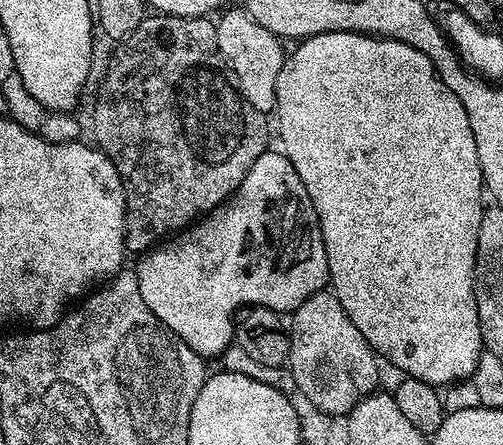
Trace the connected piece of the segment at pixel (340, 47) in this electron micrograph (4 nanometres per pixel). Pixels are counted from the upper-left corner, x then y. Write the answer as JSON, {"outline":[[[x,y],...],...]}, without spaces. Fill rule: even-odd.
{"outline":[[[322,33],[322,34],[321,34],[321,35],[313,35],[313,36],[312,36],[312,37],[308,37],[308,38],[306,38],[306,39],[303,39],[303,40],[300,40],[300,41],[299,41],[299,42],[298,42],[298,44],[296,44],[296,45],[299,45],[299,46],[297,46],[297,47],[296,47],[296,49],[295,49],[295,50],[293,50],[293,51],[292,51],[292,53],[291,53],[291,50],[290,50],[290,52],[288,52],[288,53],[287,53],[287,54],[286,54],[286,57],[285,57],[285,60],[284,60],[284,62],[283,62],[283,66],[282,66],[282,67],[281,67],[281,75],[277,75],[277,103],[276,103],[276,104],[275,104],[275,113],[276,113],[276,114],[277,114],[277,118],[278,118],[278,117],[279,117],[279,141],[280,141],[280,143],[281,143],[281,144],[283,144],[283,145],[280,145],[280,146],[281,146],[281,151],[282,151],[282,152],[283,152],[283,154],[285,154],[285,155],[286,155],[286,156],[287,156],[287,158],[288,158],[288,159],[289,159],[289,163],[293,163],[293,167],[294,167],[294,168],[295,168],[295,170],[296,170],[296,171],[297,171],[297,175],[301,175],[301,183],[305,183],[305,191],[309,191],[309,199],[313,199],[313,207],[314,207],[314,208],[315,208],[315,210],[316,210],[316,211],[317,211],[317,219],[318,219],[318,220],[319,220],[319,226],[320,226],[320,227],[321,227],[321,235],[322,235],[322,236],[323,236],[323,242],[324,242],[324,243],[325,243],[325,255],[326,255],[326,256],[327,256],[327,262],[328,262],[328,263],[329,263],[329,275],[330,275],[330,276],[331,276],[331,279],[330,279],[330,282],[329,282],[329,289],[330,289],[330,292],[332,292],[332,293],[334,293],[334,294],[335,294],[335,297],[336,297],[336,298],[337,298],[337,299],[338,299],[338,300],[339,300],[339,302],[340,302],[340,303],[341,303],[341,307],[345,307],[345,315],[349,315],[349,319],[350,319],[350,320],[351,320],[351,322],[352,322],[352,323],[353,323],[353,327],[357,327],[357,331],[361,331],[361,335],[365,335],[365,339],[366,339],[366,340],[367,340],[367,341],[368,341],[368,342],[369,342],[369,343],[370,343],[370,344],[371,344],[371,348],[372,348],[372,349],[374,349],[374,350],[375,350],[375,352],[376,352],[376,354],[378,354],[378,356],[379,356],[379,357],[380,357],[380,358],[382,358],[382,360],[383,360],[383,361],[384,361],[384,362],[387,362],[387,361],[392,361],[392,363],[393,363],[393,364],[395,364],[395,365],[396,365],[396,367],[397,367],[397,368],[399,368],[399,369],[400,369],[400,371],[401,371],[401,372],[400,372],[400,374],[403,374],[403,375],[406,375],[406,376],[408,376],[408,377],[416,377],[416,378],[417,378],[417,379],[421,379],[421,380],[422,380],[422,381],[424,381],[424,382],[425,382],[425,383],[429,383],[429,384],[430,384],[430,385],[433,385],[433,386],[436,386],[436,387],[444,387],[444,386],[443,386],[443,385],[447,385],[447,384],[449,384],[449,383],[450,383],[450,381],[463,381],[463,382],[466,382],[466,381],[467,381],[467,380],[468,380],[468,378],[470,378],[470,376],[471,376],[471,374],[472,374],[472,373],[474,373],[474,371],[475,371],[475,368],[476,368],[476,367],[477,367],[477,363],[478,363],[478,362],[479,362],[479,356],[481,356],[481,355],[482,355],[482,353],[484,353],[484,352],[485,352],[485,346],[484,346],[484,343],[483,343],[483,336],[482,336],[482,335],[481,335],[481,327],[480,327],[480,326],[479,326],[479,316],[478,316],[478,315],[477,315],[477,307],[476,307],[476,306],[475,306],[475,279],[474,279],[474,276],[473,276],[473,274],[474,274],[474,271],[475,271],[475,256],[476,256],[476,255],[477,255],[477,231],[478,231],[478,230],[479,230],[479,228],[480,228],[480,227],[481,227],[481,215],[482,215],[482,214],[483,214],[483,210],[484,210],[484,208],[485,208],[485,202],[483,202],[483,197],[484,197],[484,198],[485,198],[485,186],[484,186],[484,183],[483,183],[483,172],[482,172],[482,171],[481,171],[481,163],[480,163],[480,162],[479,162],[479,160],[478,160],[478,159],[477,159],[477,143],[476,143],[476,142],[475,142],[475,140],[474,140],[474,139],[473,139],[473,127],[469,127],[469,115],[465,115],[465,107],[461,107],[461,99],[457,99],[457,95],[453,95],[453,91],[449,91],[449,87],[445,87],[445,83],[444,83],[444,82],[443,82],[443,80],[442,80],[442,79],[441,79],[441,75],[437,75],[437,71],[436,71],[436,70],[435,70],[435,68],[434,68],[434,67],[433,67],[433,63],[432,63],[432,62],[431,62],[431,60],[430,60],[430,59],[429,59],[429,55],[421,55],[421,51],[417,51],[417,47],[409,47],[409,45],[408,45],[408,44],[407,44],[407,43],[401,43],[401,42],[400,42],[400,41],[394,41],[394,40],[393,40],[393,39],[389,39],[389,38],[388,38],[388,37],[373,37],[373,36],[371,36],[371,34],[369,34],[369,33]]]}

